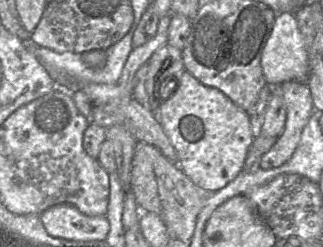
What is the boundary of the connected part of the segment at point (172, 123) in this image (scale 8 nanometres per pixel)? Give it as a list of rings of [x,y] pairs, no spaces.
[[[186,70],[182,71],[174,80],[176,80],[175,95],[167,101],[161,101],[157,110],[157,119],[176,150],[178,165],[186,176],[196,186],[215,193],[243,171],[249,149],[255,140],[251,130],[250,116],[222,91],[203,85]]]

